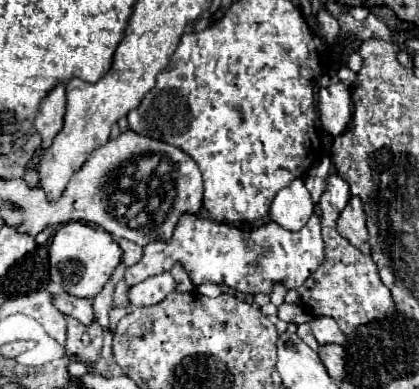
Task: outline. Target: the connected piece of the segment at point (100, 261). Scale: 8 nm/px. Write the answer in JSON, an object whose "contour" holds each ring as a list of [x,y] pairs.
{"contour":[[[68,222],[58,226],[58,232],[50,242],[50,280],[72,296],[94,298],[110,280],[120,260],[122,250],[106,230],[84,222]]]}

